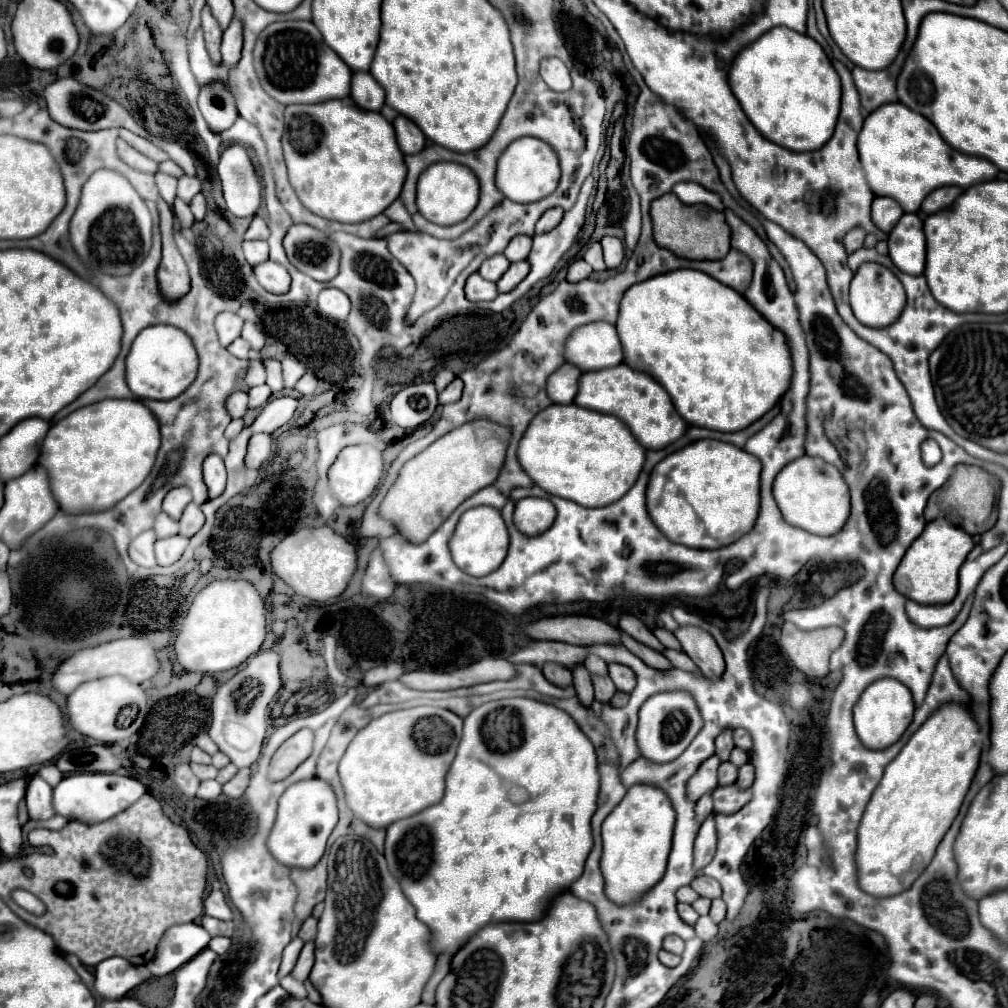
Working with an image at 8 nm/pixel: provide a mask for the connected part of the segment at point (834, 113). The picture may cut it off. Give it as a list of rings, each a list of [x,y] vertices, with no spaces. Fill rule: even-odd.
[[[789,28],[769,30],[759,40],[739,52],[729,70],[729,84],[753,126],[775,144],[793,152],[809,152],[819,150],[833,136],[841,108],[841,82],[825,50],[813,38],[793,32]]]

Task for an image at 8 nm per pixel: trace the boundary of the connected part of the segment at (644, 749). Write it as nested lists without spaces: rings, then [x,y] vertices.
[[[673,690],[673,692],[655,694],[639,710],[637,744],[639,744],[641,756],[657,764],[675,760],[677,756],[683,754],[683,750],[691,744],[691,740],[699,734],[701,728],[703,728],[703,718],[697,708],[697,702],[689,692]]]

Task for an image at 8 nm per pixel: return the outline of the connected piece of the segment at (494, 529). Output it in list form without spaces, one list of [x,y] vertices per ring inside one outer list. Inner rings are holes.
[[[477,506],[477,508],[467,510],[461,516],[455,528],[455,534],[451,538],[451,554],[453,554],[455,564],[471,576],[487,576],[489,572],[497,570],[501,562],[505,560],[507,550],[509,550],[507,526],[501,518],[501,512],[491,506]]]

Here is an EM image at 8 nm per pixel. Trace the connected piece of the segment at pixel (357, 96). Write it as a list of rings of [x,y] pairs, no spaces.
[[[355,72],[351,82],[351,98],[363,110],[381,110],[385,104],[385,90],[369,72]]]

